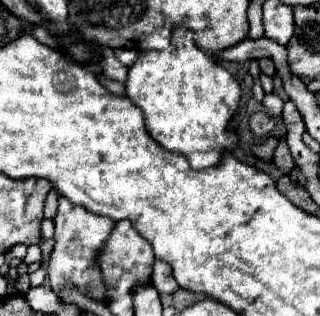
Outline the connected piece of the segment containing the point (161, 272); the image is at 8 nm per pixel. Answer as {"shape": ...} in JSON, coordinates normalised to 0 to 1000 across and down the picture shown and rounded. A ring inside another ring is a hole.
{"shape":[[[481,823],[481,867],[475,867],[475,905],[494,924],[544,924],[563,905],[550,899],[550,886],[538,880],[538,848],[513,829],[513,823]]]}

